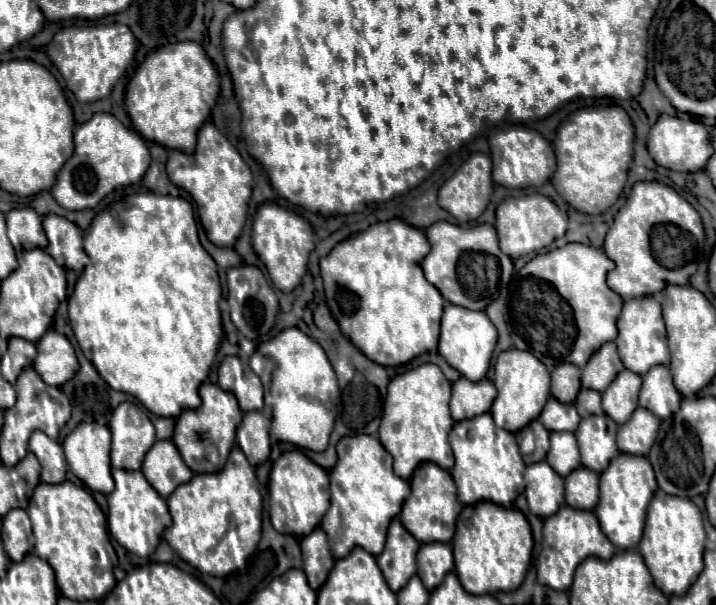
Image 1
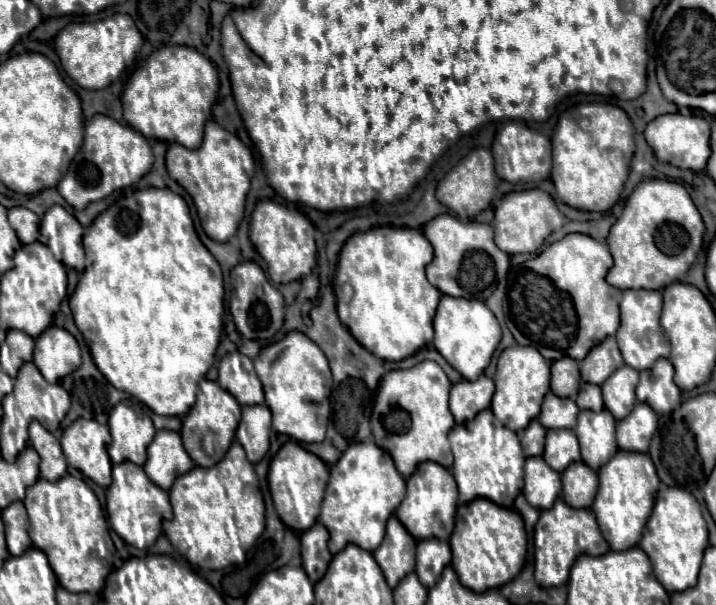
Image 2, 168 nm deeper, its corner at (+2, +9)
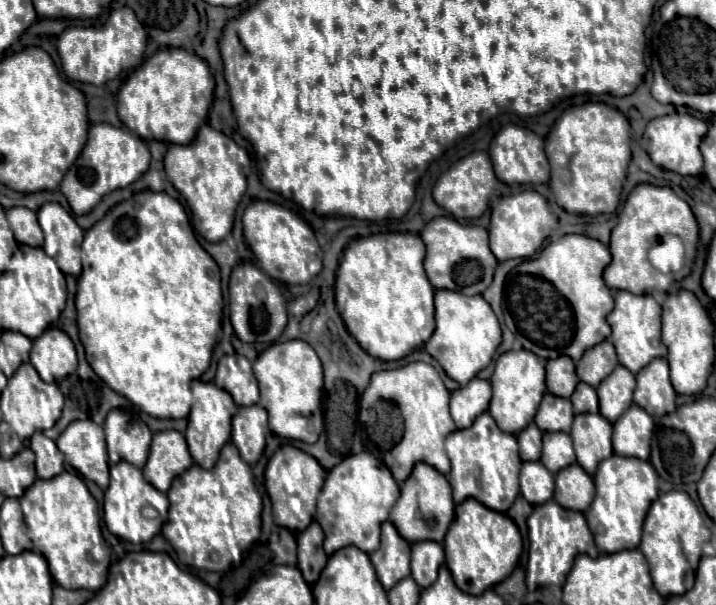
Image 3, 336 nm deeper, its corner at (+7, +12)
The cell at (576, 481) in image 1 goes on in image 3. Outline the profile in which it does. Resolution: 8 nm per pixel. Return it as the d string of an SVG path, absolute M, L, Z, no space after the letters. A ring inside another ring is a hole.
M578 464L562 468L556 474L556 492L554 500L562 508L572 508L584 512L592 502L592 492L595 492L593 477L584 472Z

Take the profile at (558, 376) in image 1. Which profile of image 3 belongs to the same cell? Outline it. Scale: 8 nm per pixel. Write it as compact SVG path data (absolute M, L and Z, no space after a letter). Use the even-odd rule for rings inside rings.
M558 356L546 364L546 388L554 396L570 398L578 384L574 362L570 356Z

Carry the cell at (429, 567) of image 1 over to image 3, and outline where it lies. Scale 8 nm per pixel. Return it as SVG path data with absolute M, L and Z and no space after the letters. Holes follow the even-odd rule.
M416 542L412 544L412 578L416 580L416 584L420 584L420 588L430 586L436 576L438 576L438 568L444 562L444 548L438 542Z

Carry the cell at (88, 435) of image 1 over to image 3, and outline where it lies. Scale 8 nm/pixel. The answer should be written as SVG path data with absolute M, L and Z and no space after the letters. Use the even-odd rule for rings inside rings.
M74 420L56 440L66 462L102 490L108 486L108 452L102 426L92 420Z

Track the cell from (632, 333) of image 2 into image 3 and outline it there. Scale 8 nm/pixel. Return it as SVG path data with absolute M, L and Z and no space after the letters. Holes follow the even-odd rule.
M620 290L616 294L616 308L608 314L608 324L612 328L612 334L608 340L612 340L618 362L626 366L630 372L638 372L644 368L650 360L660 358L666 354L664 346L654 346L654 340L660 340L660 304L652 296L638 296L626 290Z

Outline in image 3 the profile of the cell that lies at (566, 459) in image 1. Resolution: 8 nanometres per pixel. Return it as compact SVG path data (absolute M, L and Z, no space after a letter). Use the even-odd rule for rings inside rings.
M546 432L544 434L544 450L540 462L556 474L560 468L576 462L576 454L572 452L572 438L566 432Z

